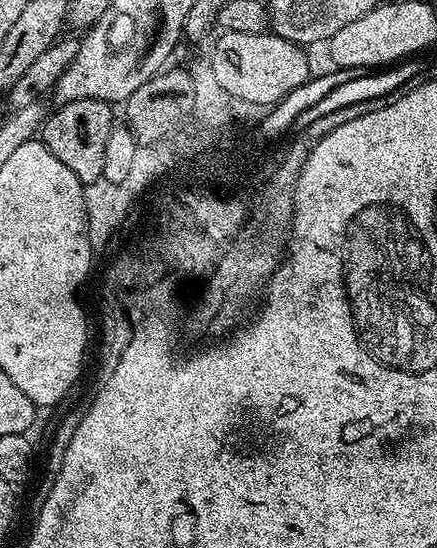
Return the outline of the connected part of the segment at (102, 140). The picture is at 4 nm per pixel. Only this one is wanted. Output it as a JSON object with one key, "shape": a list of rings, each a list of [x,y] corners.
{"shape":[[[86,99],[73,101],[54,108],[43,120],[41,128],[41,142],[47,146],[49,153],[73,169],[73,173],[84,185],[97,181],[103,177],[105,169],[105,153],[109,145],[109,137],[113,120],[111,120],[112,104],[100,99]]]}

